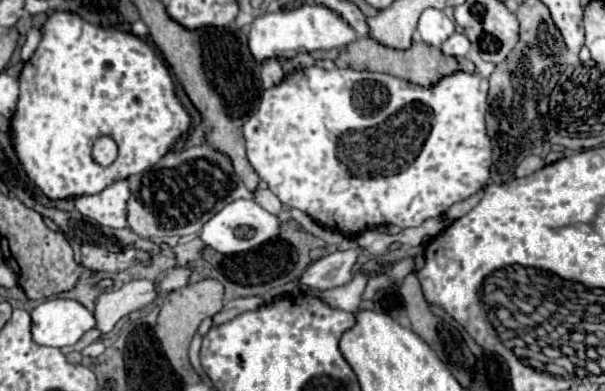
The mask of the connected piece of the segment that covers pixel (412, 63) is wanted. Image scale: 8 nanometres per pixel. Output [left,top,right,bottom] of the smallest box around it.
[336,37,460,87]

